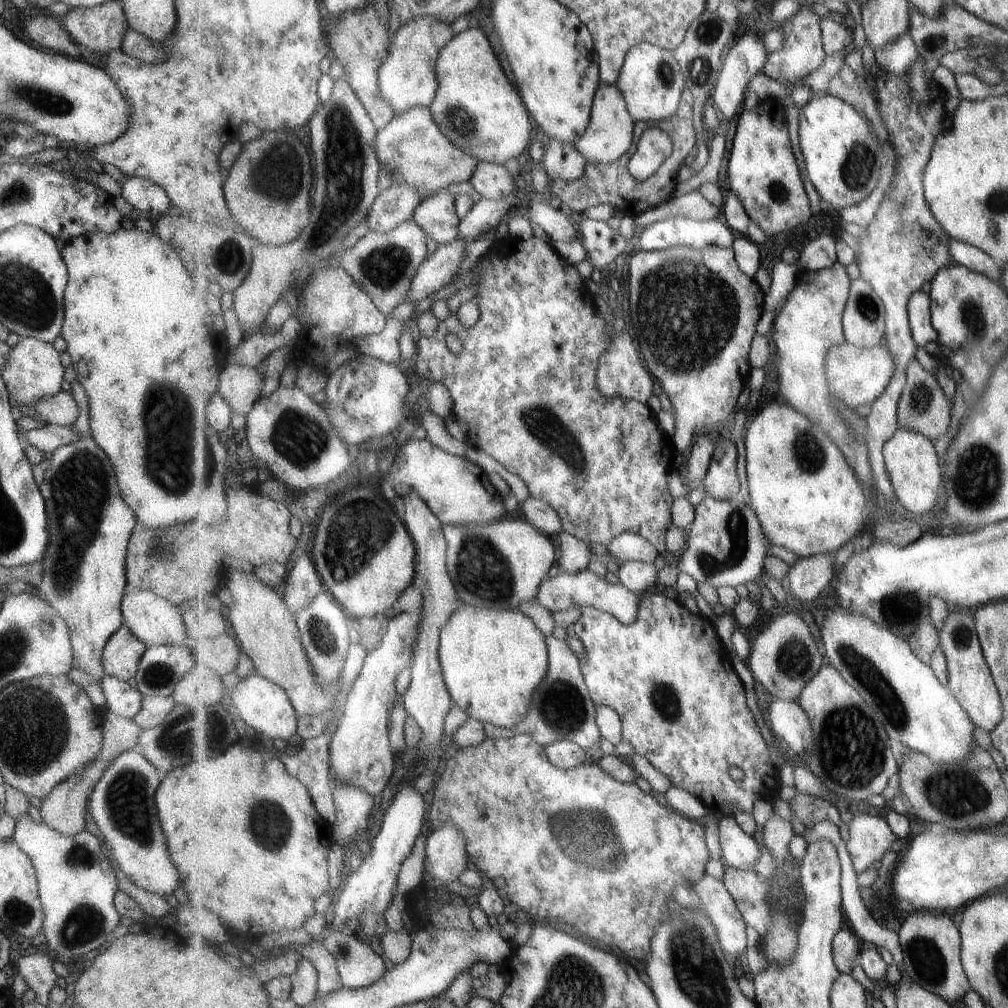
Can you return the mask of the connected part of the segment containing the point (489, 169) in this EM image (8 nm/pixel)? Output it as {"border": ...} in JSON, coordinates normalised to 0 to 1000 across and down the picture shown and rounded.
{"border":[[[475,161],[465,180],[477,196],[495,198],[513,188],[511,176],[505,173],[501,165],[493,162]]]}

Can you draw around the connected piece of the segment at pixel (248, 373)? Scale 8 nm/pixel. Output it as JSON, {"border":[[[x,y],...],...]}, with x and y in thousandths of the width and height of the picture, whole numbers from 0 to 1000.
{"border":[[[225,360],[218,373],[217,391],[232,407],[244,414],[262,392],[262,372],[256,365]]]}

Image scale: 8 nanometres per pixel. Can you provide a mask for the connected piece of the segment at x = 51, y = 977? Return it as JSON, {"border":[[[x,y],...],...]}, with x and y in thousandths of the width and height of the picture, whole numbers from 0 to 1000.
{"border":[[[36,943],[35,946],[19,949],[17,954],[20,957],[21,970],[36,986],[36,993],[46,995],[47,983],[55,977],[56,971],[56,966],[51,959],[53,951]]]}

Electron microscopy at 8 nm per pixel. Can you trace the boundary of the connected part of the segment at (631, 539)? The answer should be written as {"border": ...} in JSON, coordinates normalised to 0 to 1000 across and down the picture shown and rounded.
{"border":[[[618,529],[603,540],[604,553],[624,557],[648,560],[654,547],[646,538],[632,529]]]}

